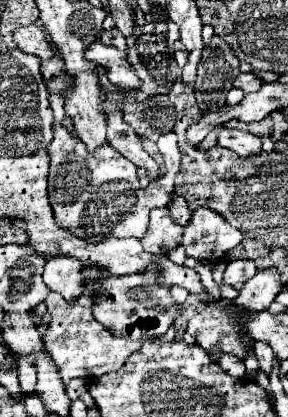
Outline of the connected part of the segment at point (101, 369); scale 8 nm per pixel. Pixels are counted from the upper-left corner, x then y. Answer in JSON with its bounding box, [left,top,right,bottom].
[43,267,145,383]

